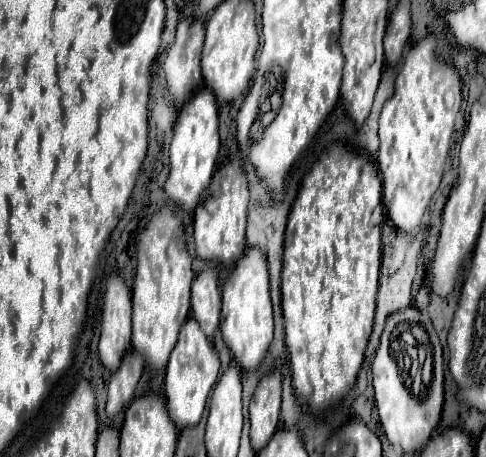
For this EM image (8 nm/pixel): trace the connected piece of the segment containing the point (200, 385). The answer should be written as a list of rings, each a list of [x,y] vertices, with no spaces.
[[[188,317],[186,323],[182,325],[182,329],[180,329],[174,351],[170,353],[170,359],[168,359],[168,365],[166,365],[166,379],[164,379],[168,413],[170,413],[172,421],[178,425],[178,429],[192,427],[200,421],[206,399],[208,399],[208,393],[218,379],[218,371],[220,371],[218,351],[206,339],[206,335],[200,331],[194,317]]]

